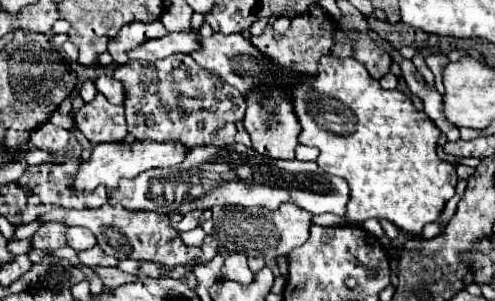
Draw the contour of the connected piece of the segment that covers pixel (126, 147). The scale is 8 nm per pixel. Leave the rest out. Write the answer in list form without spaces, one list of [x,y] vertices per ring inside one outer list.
[[[135,139],[123,143],[99,143],[91,153],[89,161],[83,161],[75,179],[75,185],[83,191],[91,191],[97,185],[107,185],[107,189],[117,187],[119,179],[135,179],[139,173],[155,167],[173,167],[179,165],[187,155],[185,145],[179,139],[169,141],[149,141],[149,139]]]

